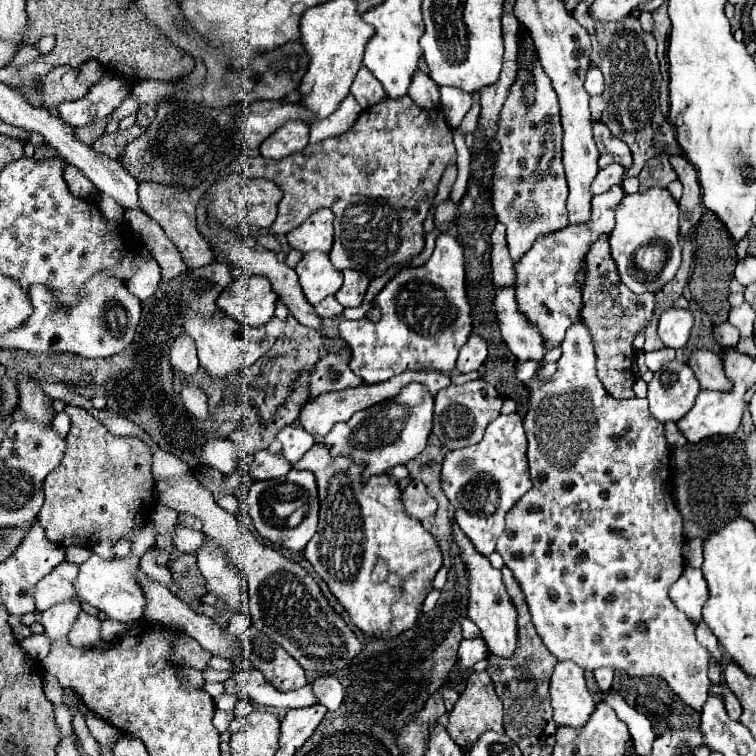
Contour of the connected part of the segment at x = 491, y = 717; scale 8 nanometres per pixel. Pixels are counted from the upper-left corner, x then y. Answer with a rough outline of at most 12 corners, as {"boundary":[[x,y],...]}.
{"boundary":[[486,671],[470,673],[446,731],[468,751],[502,727],[502,701]]}

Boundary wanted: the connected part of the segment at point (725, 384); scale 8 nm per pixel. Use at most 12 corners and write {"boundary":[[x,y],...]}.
{"boundary":[[698,349],[690,355],[700,389],[730,391],[722,359]]}

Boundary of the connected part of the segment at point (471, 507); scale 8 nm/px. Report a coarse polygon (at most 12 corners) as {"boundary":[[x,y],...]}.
{"boundary":[[522,419],[448,451],[440,483],[458,527],[490,555],[530,489]]}

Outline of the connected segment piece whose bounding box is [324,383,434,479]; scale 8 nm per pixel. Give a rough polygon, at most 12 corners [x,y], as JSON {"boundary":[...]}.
{"boundary":[[410,383],[324,437],[364,479],[422,453],[434,397]]}

